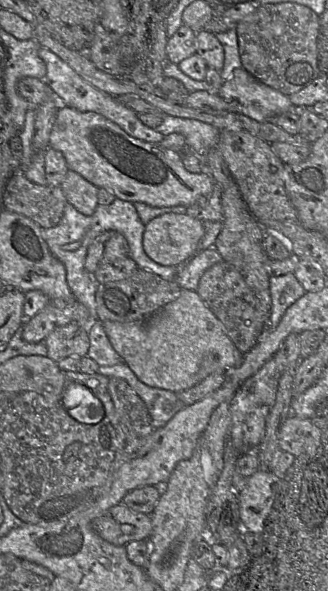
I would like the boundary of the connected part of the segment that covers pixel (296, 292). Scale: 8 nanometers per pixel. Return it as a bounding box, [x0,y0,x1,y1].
[266,273,306,328]

